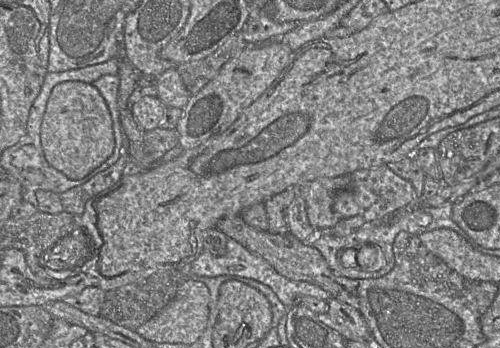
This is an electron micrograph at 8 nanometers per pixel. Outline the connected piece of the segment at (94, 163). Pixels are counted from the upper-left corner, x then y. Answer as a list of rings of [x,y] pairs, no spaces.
[[[65,81],[53,88],[42,120],[41,147],[48,163],[71,180],[84,178],[112,155],[115,139],[111,113],[93,84]]]

